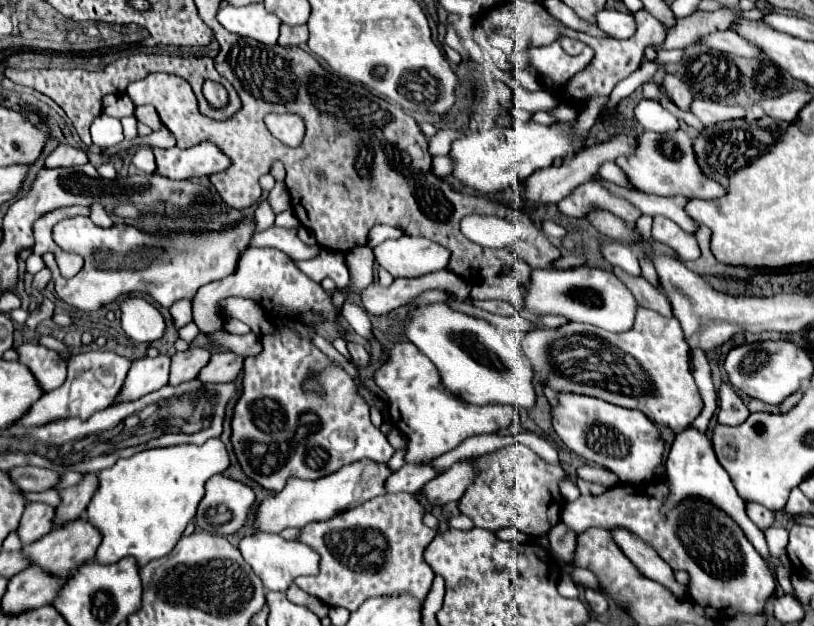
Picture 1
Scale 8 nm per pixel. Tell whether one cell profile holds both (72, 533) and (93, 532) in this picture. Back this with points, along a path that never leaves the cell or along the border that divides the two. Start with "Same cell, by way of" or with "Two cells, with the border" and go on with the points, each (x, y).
Same cell, by way of (83, 537)

